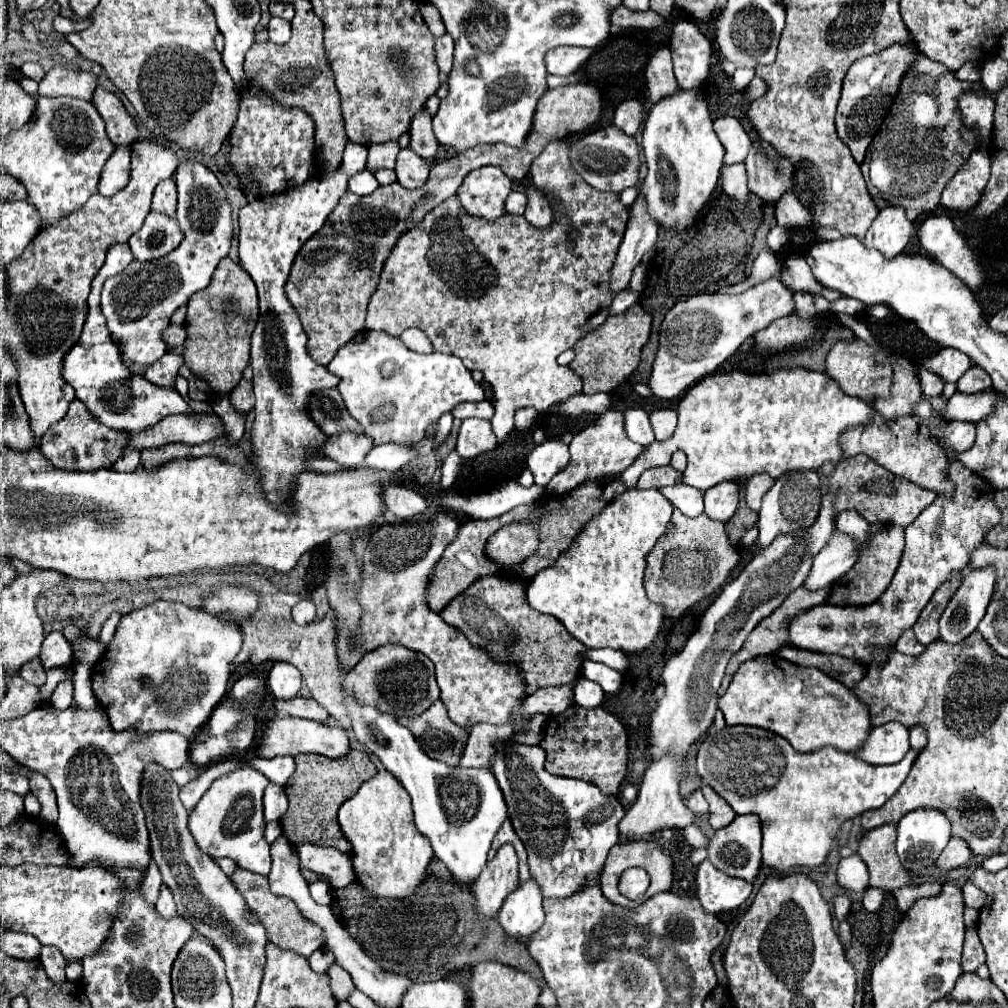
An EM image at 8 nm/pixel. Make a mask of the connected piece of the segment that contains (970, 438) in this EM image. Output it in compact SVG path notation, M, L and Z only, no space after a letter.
M949 421L943 429L943 437L945 441L957 451L965 451L973 445L975 441L975 423L967 423L967 421Z

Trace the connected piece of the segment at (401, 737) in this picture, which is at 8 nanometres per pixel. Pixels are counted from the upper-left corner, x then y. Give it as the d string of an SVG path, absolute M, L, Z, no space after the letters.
M339 663L343 703L357 741L365 745L373 755L377 755L385 769L393 773L407 789L413 799L415 825L431 841L435 857L439 857L461 883L471 885L487 863L487 851L491 849L495 833L509 817L499 783L489 769L463 769L459 765L449 767L427 757L427 753L419 749L413 733L399 725L395 717L391 717L389 713L379 713L379 709L375 709L373 705L359 705L359 701L355 701L355 695L343 689L347 673L349 669Z

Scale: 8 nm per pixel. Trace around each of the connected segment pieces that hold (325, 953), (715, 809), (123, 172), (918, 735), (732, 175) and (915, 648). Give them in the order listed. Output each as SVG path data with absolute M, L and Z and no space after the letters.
M317 949L313 955L309 957L309 963L311 969L315 971L315 973L325 973L327 971L327 967L333 963L335 959L333 959L333 953L329 951L329 949Z
M703 785L701 791L703 791L703 795L709 803L709 823L711 823L711 827L713 829L727 827L735 819L735 811L709 785Z
M129 147L113 151L113 155L109 157L109 161L101 173L99 195L113 197L129 183L129 157L131 157Z
M913 725L913 729L911 729L911 747L915 751L921 751L925 745L927 745L927 733L925 733L925 729L921 725Z
M743 163L723 165L721 175L719 175L719 185L721 185L723 191L725 191L727 195L731 195L735 201L745 203L745 201L747 201L747 195L749 195L745 165L743 165Z
M907 629L907 631L899 637L899 641L897 641L895 649L897 649L897 651L901 651L901 653L905 653L905 655L919 655L925 647L923 647L923 645L919 645L919 641L915 641L913 629Z

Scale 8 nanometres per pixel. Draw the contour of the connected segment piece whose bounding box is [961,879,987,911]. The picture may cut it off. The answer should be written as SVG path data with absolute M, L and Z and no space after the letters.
M967 879L961 889L963 889L963 899L965 899L965 905L967 905L967 907L973 907L973 909L979 911L979 909L985 905L987 895L985 895L973 881Z

